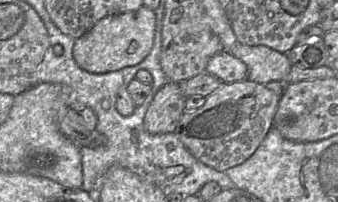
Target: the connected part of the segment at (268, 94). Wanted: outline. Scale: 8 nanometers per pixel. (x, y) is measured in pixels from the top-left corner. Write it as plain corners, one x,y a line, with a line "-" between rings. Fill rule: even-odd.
249,79
233,83
221,83
206,96
204,105
194,111
185,111
177,125
175,133
186,149
200,162
217,171
226,171
246,161
259,147
272,127
280,95
263,84

